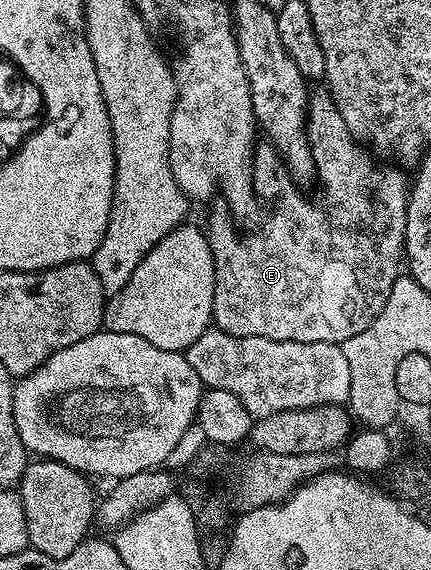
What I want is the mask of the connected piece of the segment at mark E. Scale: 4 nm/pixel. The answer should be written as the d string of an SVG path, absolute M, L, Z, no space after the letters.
M316 89L310 91L310 106L306 108L306 135L310 139L310 148L314 158L314 174L316 183L322 186L322 192L315 199L309 199L305 195L303 188L295 183L290 172L286 170L285 163L282 162L282 156L278 154L269 141L262 141L254 148L252 156L252 166L250 172L254 178L255 196L266 206L266 220L262 223L259 231L254 231L251 235L241 235L238 231L230 228L232 222L231 216L225 210L214 211L206 219L204 232L208 245L211 247L212 261L215 265L215 299L213 326L221 331L227 331L233 335L255 335L256 337L268 337L276 341L320 341L321 343L337 343L339 345L351 339L356 333L368 329L372 321L384 309L388 293L392 289L394 280L400 274L400 268L404 263L404 252L406 242L404 241L404 229L406 228L406 196L408 194L408 179L402 176L401 171L396 167L382 167L374 163L375 156L344 125L344 117L340 117L340 109L336 109L334 99L330 96L329 90Z

